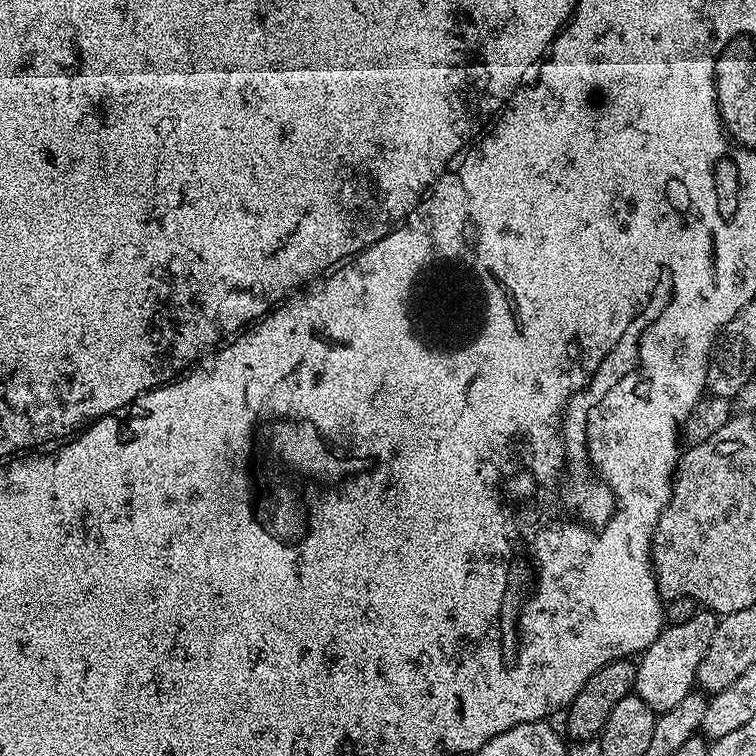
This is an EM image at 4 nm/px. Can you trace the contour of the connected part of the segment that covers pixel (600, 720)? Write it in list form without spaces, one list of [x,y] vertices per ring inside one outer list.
[[[700,610],[697,616],[692,616],[681,624],[669,623],[661,631],[660,637],[639,657],[640,665],[637,668],[632,665],[631,659],[615,660],[602,666],[602,670],[588,679],[574,702],[568,705],[567,735],[572,735],[572,740],[576,742],[595,741],[606,726],[606,718],[610,718],[610,710],[614,710],[621,698],[633,691],[632,683],[635,680],[635,695],[640,696],[642,702],[646,702],[646,706],[650,706],[653,712],[659,714],[674,710],[674,706],[678,706],[678,702],[682,702],[682,698],[694,690],[698,666],[702,658],[706,658],[706,650],[710,650],[710,638],[714,638],[717,623],[717,613]]]

